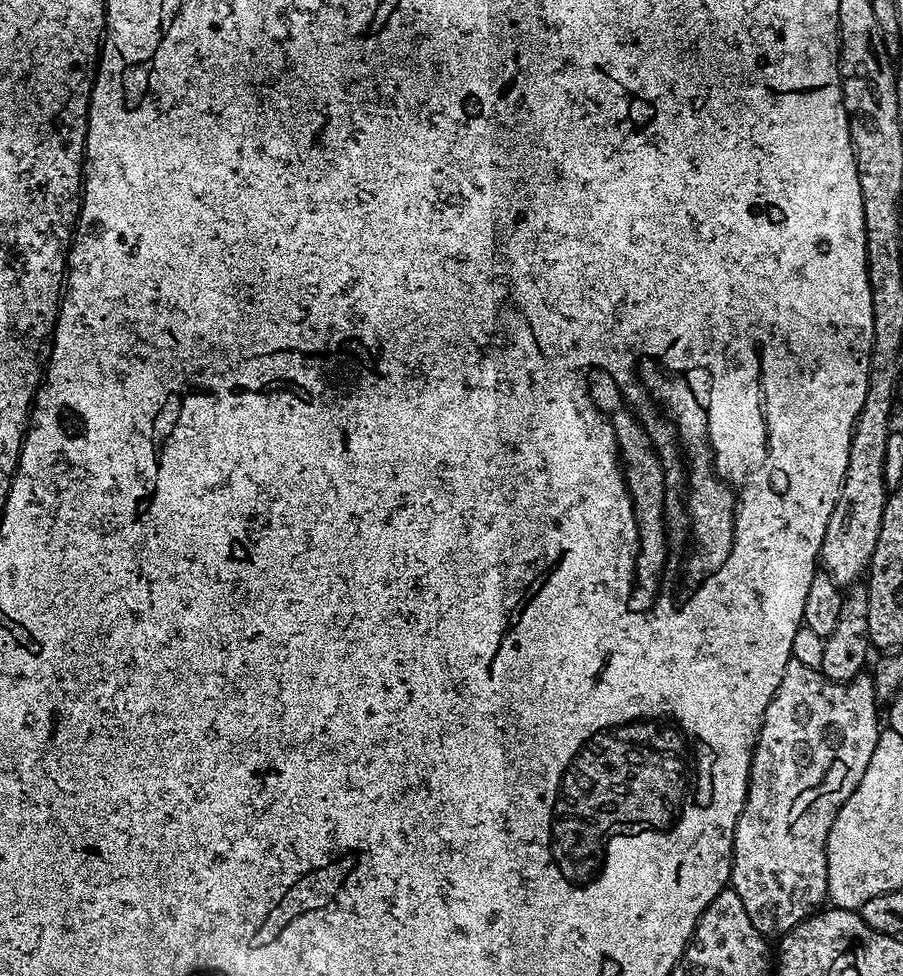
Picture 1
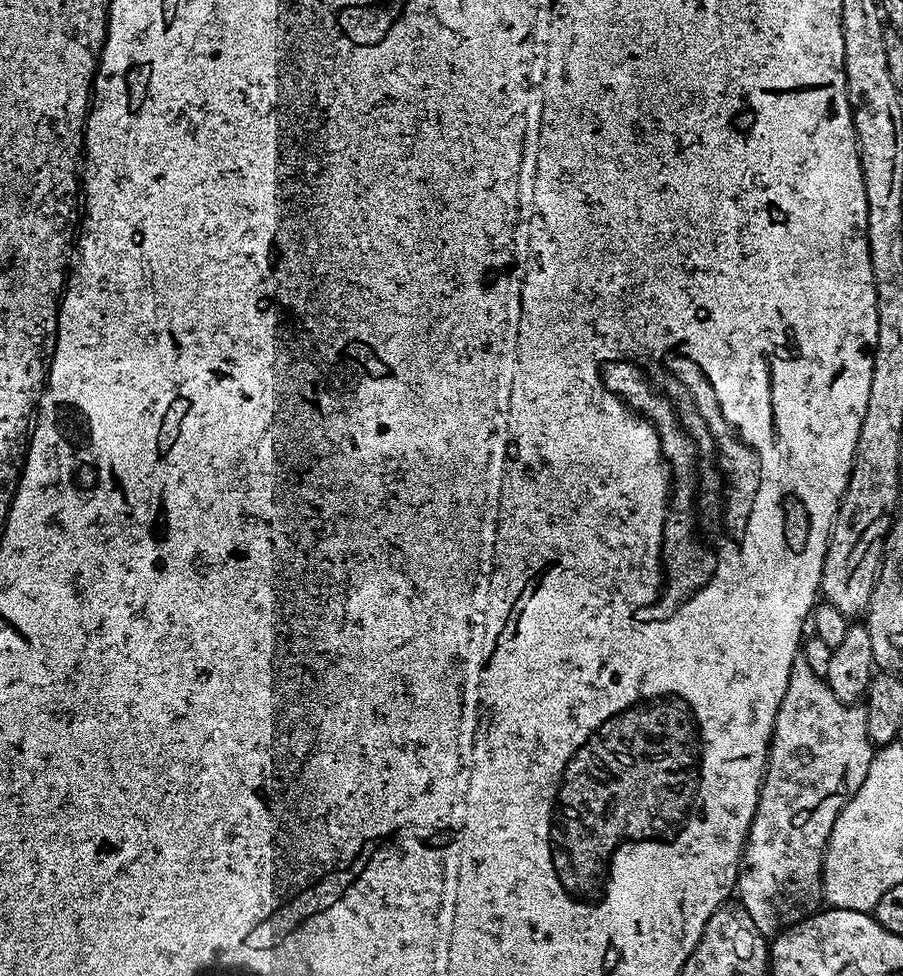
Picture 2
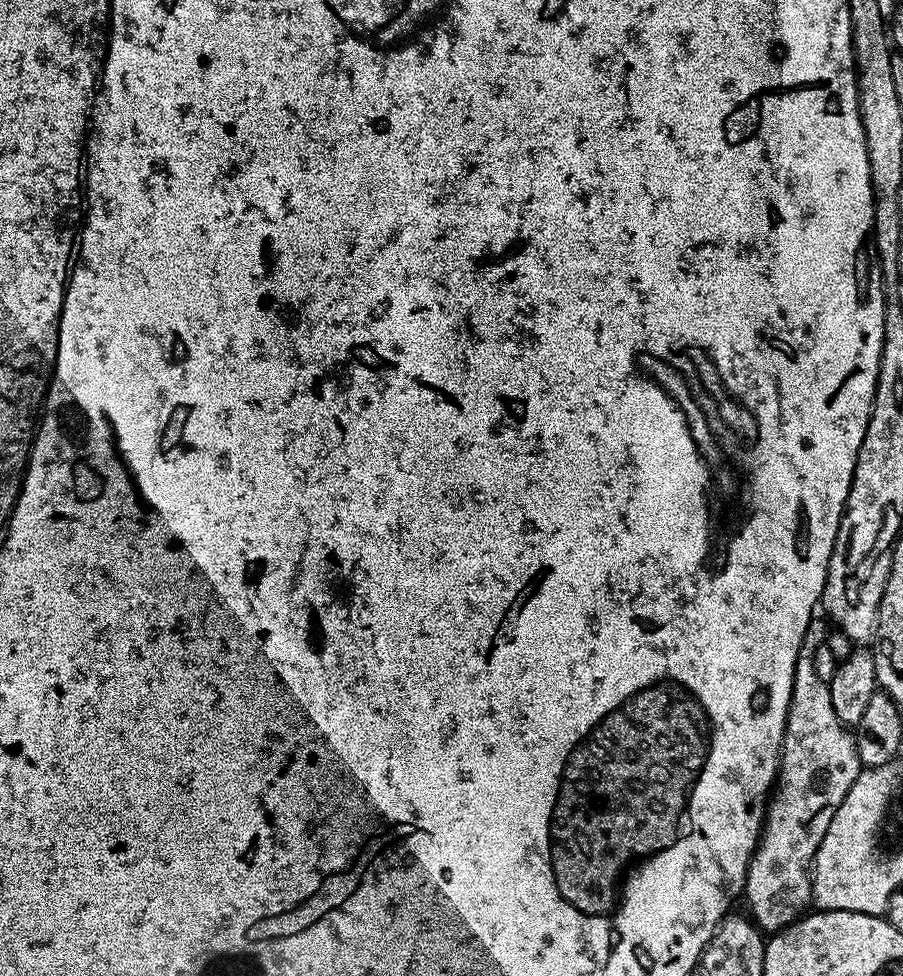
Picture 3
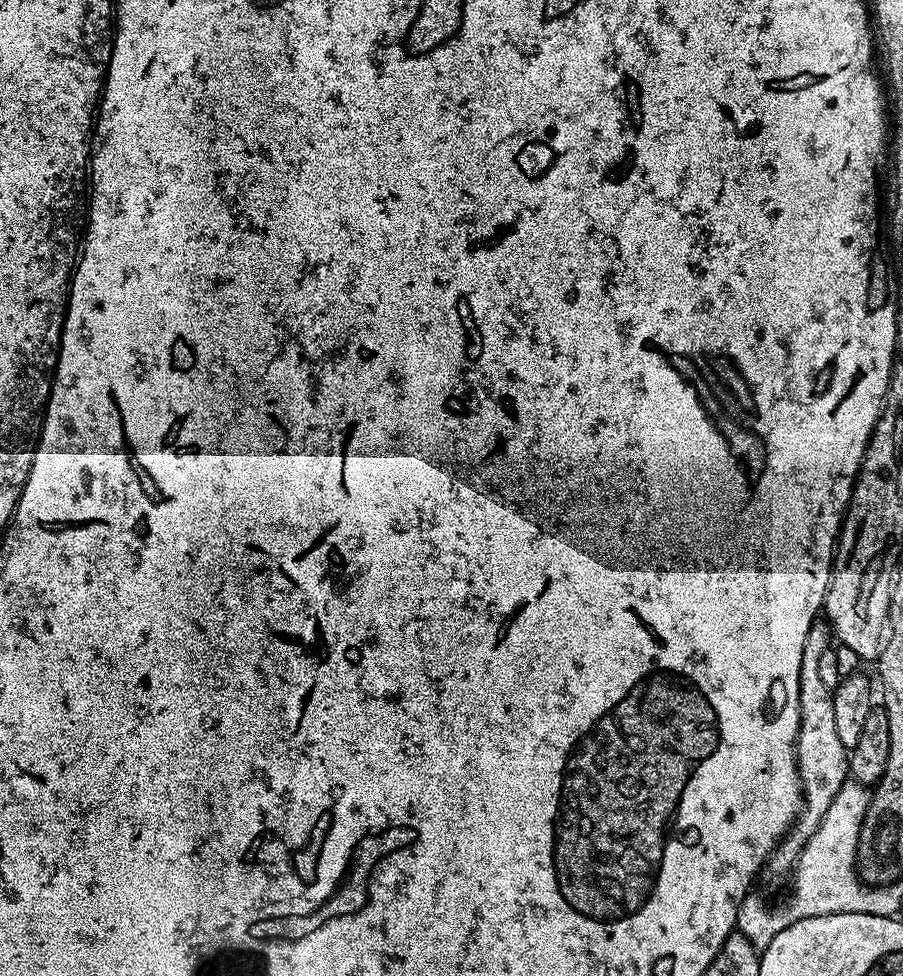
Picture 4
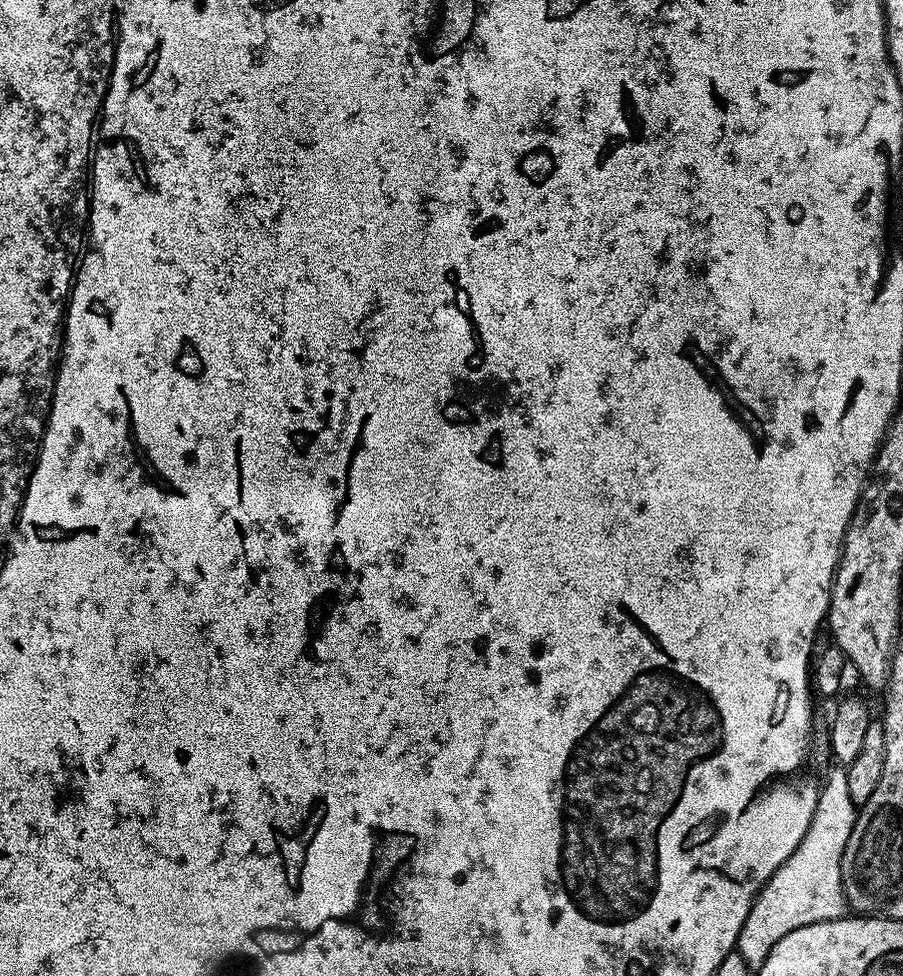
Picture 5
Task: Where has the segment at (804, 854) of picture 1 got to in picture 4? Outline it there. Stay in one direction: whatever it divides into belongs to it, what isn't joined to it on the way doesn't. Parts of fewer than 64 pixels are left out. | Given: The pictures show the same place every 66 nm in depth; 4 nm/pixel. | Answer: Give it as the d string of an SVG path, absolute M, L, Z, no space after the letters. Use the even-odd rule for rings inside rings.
M818 618L810 626L810 634L806 634L806 646L802 646L802 666L798 682L800 729L796 735L796 769L800 772L802 803L800 812L796 815L796 821L772 849L772 854L766 861L766 872L772 876L786 875L787 877L795 869L806 842L810 842L814 830L818 830L822 818L826 818L826 810L830 808L830 802L834 802L838 790L850 776L848 770L850 752L842 746L842 742L838 739L838 729L834 727L832 689L827 688L822 682L818 671L822 650L830 647L832 639L832 629L829 628L827 619Z

